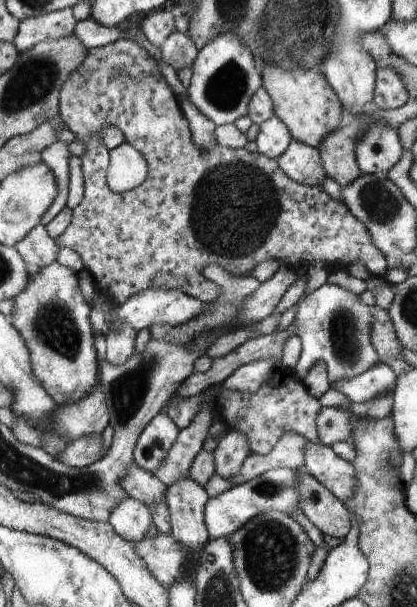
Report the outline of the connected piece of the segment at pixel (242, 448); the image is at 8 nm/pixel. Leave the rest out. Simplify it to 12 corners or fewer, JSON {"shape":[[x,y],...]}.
{"shape":[[228,429],[214,449],[215,472],[236,477],[250,454],[246,435]]}

